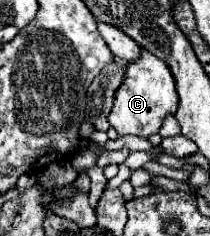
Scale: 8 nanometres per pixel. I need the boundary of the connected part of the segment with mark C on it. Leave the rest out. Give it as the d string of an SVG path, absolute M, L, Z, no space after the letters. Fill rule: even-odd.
M142 50L142 56L126 66L124 82L120 84L120 90L116 90L116 104L108 114L108 122L120 136L134 134L148 138L150 134L156 134L160 130L164 116L174 114L176 108L178 94L172 72L168 70L168 66L164 66L164 62L160 62L160 58L148 54L148 50Z

